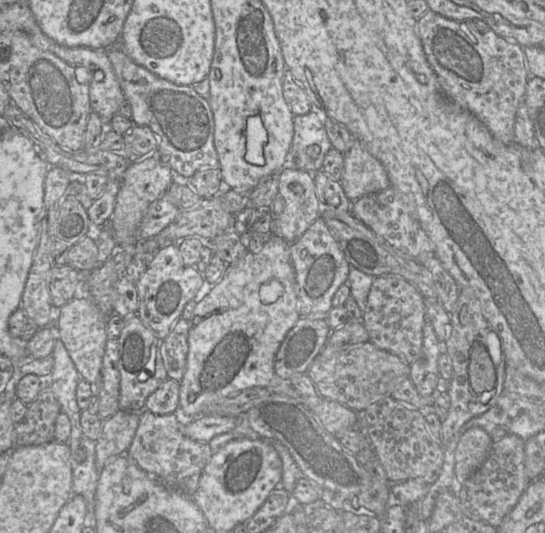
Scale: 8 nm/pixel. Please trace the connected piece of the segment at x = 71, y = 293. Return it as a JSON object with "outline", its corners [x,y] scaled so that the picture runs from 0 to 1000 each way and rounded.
{"outline":[[[127,497],[97,499],[92,508],[90,544],[95,568],[112,578],[134,559],[165,557],[158,514]]]}

